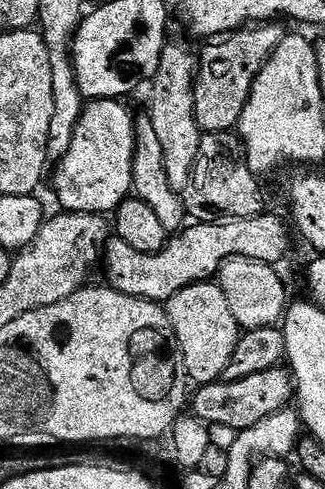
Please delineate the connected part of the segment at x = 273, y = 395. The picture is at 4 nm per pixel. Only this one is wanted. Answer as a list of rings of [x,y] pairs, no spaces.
[[[280,367],[261,371],[261,375],[249,375],[249,379],[237,379],[236,381],[220,379],[214,385],[198,386],[193,393],[193,405],[195,401],[193,413],[202,421],[206,421],[208,426],[226,423],[228,427],[234,429],[248,429],[261,423],[261,419],[288,408],[296,393],[292,374],[286,368]]]

